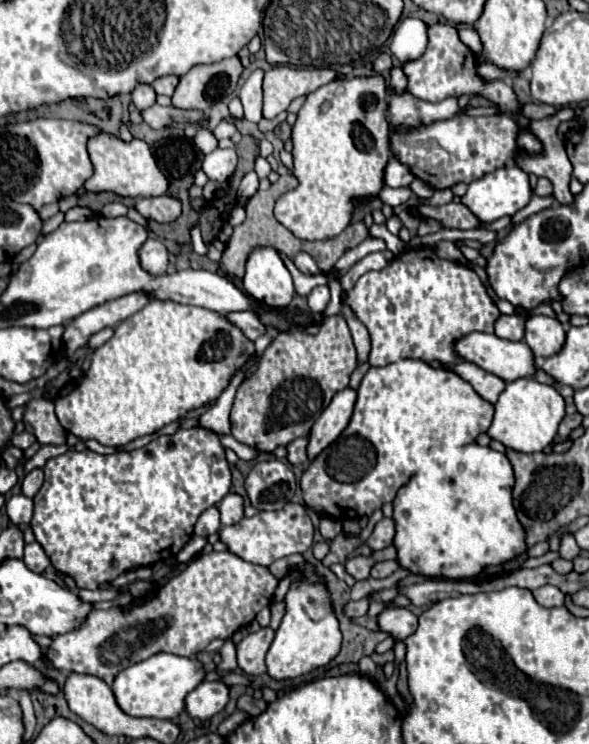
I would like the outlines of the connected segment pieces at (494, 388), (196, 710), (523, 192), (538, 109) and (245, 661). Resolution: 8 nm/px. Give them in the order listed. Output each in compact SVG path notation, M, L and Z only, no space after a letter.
M432 247L408 249L394 257L384 269L366 271L346 295L350 307L370 333L372 349L368 363L372 367L384 367L398 359L414 357L440 363L444 369L454 371L490 403L496 403L498 395L504 391L506 383L502 379L486 373L454 351L456 341L468 333L494 331L494 321L500 317L494 299L486 293L472 269L440 259Z
M204 681L186 697L186 711L190 717L198 717L202 721L210 719L226 707L228 693L230 689L224 683Z
M508 163L506 167L500 167L492 173L486 173L484 177L476 179L470 183L466 195L462 197L462 203L482 221L482 223L492 223L500 217L506 215L514 215L516 211L520 211L524 205L528 205L532 197L530 185L528 185L528 175L514 163Z
M538 103L538 105L524 105L522 107L522 113L526 113L526 117L530 119L544 119L544 117L552 117L556 115L556 107L552 105L544 105L544 103Z
M270 627L266 629L260 629L256 633L250 633L246 635L238 645L236 649L240 651L240 669L250 675L250 677L256 677L256 675L262 675L266 673L266 665L264 665L264 655L270 647L270 641L274 639L274 631Z

